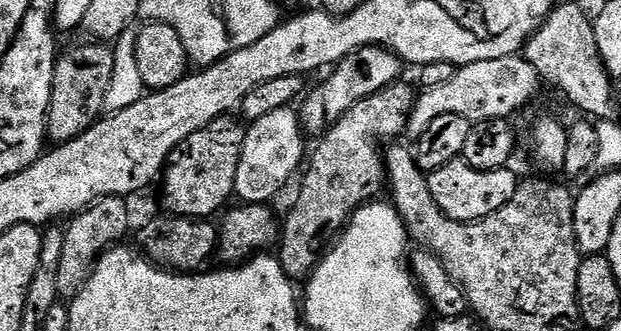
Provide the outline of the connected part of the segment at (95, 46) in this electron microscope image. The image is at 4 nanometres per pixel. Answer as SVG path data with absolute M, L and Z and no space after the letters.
M93 39L63 52L54 68L52 99L46 116L46 135L51 142L71 141L92 127L104 113L105 95L112 81L113 53L109 44Z

